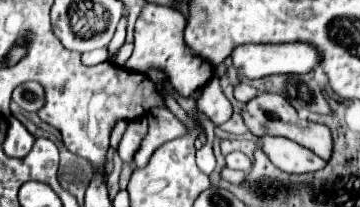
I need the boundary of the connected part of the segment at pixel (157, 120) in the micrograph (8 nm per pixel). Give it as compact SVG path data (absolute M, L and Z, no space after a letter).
M153 108L149 112L147 120L149 120L149 132L147 132L147 138L141 142L141 148L133 156L135 168L143 168L149 162L151 154L161 144L165 144L177 136L183 136L187 132L185 126L179 122L179 118L173 116L167 108Z

